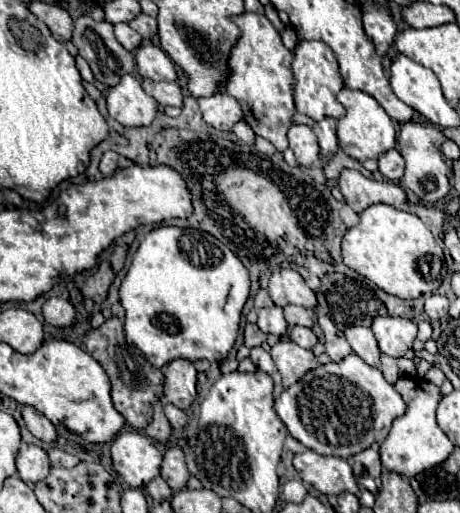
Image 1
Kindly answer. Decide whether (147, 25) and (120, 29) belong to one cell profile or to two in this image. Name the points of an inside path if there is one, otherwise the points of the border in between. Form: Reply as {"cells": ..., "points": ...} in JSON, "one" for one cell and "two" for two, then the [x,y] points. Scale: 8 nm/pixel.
{"cells":"two","points":[[129,23],[129,26],[133,28],[133,30],[136,30],[146,41]]}

